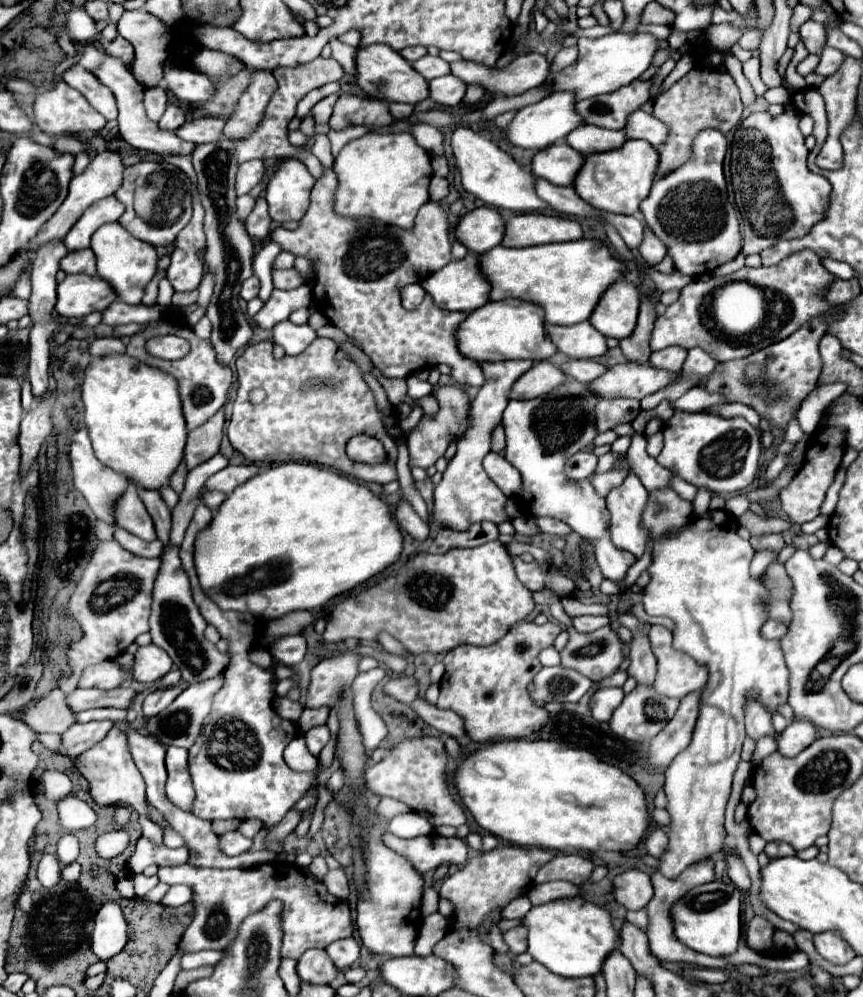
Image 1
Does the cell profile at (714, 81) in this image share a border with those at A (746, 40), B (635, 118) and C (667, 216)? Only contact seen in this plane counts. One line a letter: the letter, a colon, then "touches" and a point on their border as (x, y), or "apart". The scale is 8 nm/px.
A: apart
B: touches (665, 126)
C: touches (691, 150)

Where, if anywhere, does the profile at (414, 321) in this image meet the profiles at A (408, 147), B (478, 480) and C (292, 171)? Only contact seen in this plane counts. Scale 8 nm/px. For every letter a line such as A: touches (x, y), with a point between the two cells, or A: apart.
A: touches (367, 217)
B: touches (483, 375)
C: touches (309, 199)

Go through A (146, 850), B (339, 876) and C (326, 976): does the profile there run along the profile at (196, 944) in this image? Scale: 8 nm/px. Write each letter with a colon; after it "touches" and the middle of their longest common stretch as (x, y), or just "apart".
A: touches (173, 866)
B: touches (331, 893)
C: touches (310, 948)

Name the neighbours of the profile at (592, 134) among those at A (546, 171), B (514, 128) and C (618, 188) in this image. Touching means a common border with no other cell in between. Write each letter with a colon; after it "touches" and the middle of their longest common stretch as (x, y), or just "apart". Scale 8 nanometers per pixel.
A: touches (573, 148)
B: touches (571, 130)
C: touches (607, 149)

